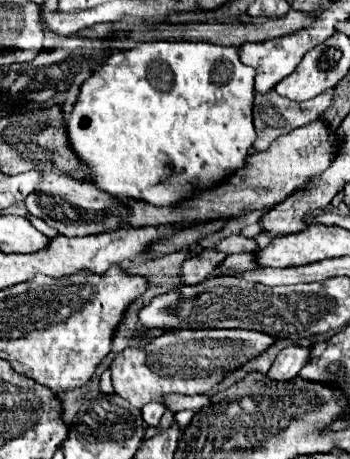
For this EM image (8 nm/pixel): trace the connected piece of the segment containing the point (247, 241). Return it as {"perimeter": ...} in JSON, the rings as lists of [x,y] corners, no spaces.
{"perimeter":[[[239,234],[237,236],[227,236],[225,240],[221,240],[217,250],[225,252],[225,254],[255,252],[257,250],[257,242],[255,242],[255,238],[245,238],[245,236],[239,236]]]}

